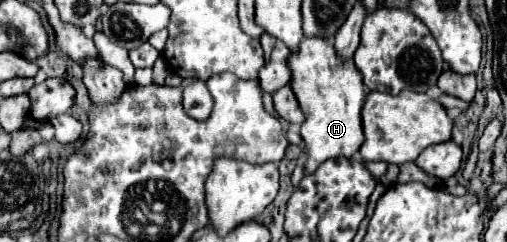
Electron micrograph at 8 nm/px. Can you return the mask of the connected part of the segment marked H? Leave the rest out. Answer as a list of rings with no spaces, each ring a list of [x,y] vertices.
[[[302,39],[300,51],[290,55],[290,71],[292,71],[292,91],[306,115],[306,121],[300,127],[300,135],[304,141],[304,173],[312,173],[322,161],[346,157],[352,159],[362,145],[362,121],[360,111],[364,103],[364,87],[362,75],[354,67],[352,59],[342,61],[336,57],[336,51],[328,39]]]

